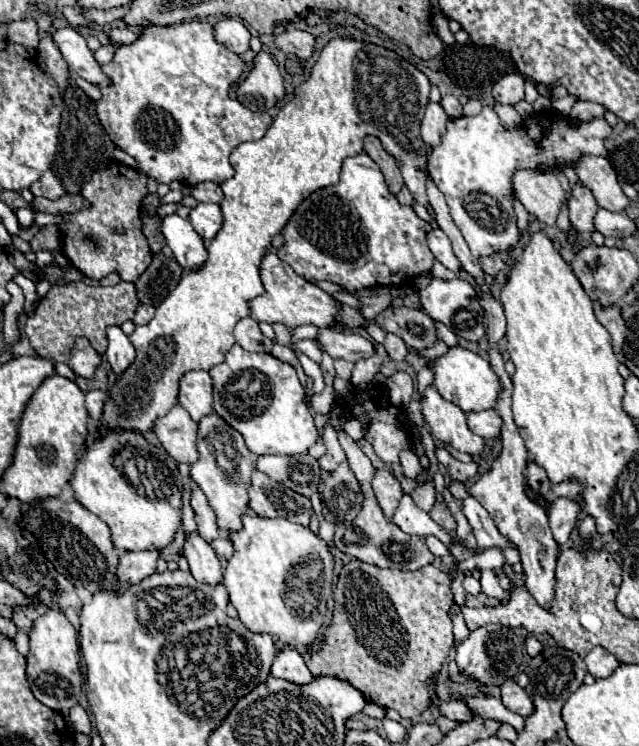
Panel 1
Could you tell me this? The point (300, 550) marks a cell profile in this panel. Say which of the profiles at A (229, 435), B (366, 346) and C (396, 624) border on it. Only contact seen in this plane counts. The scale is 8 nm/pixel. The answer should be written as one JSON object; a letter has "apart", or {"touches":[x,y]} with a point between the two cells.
{"A":{"touches":[240,524]},"B":"apart","C":{"touches":[332,590]}}

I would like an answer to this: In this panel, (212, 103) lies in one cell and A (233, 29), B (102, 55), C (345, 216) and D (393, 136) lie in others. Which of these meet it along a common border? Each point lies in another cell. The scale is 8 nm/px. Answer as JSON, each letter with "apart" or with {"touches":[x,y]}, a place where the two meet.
{"A":{"touches":[221,43]},"B":{"touches":[112,57]},"C":"apart","D":{"touches":[237,146]}}

